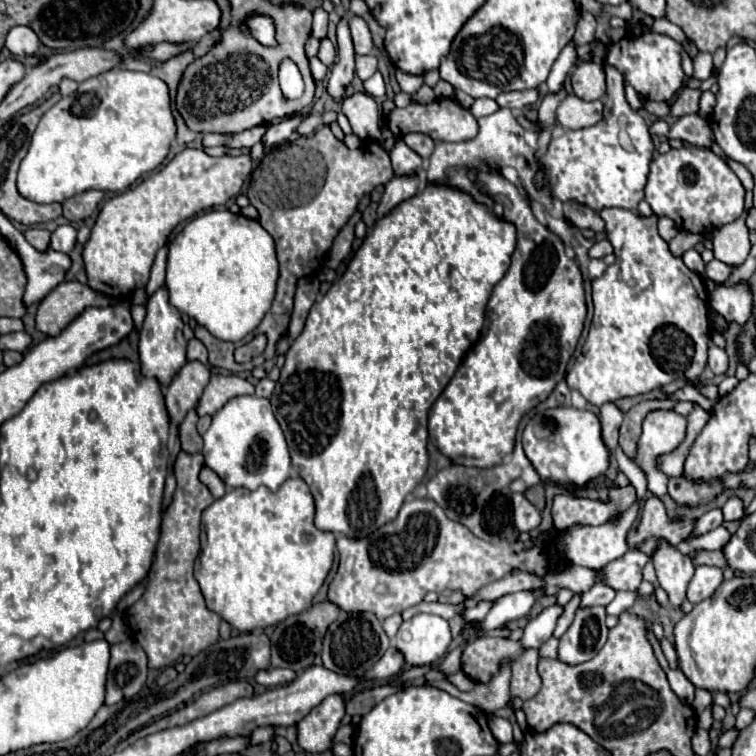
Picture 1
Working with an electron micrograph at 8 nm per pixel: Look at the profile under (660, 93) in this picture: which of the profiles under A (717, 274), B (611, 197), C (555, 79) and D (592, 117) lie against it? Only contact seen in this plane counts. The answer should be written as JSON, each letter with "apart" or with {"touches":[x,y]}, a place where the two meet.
{"A":"apart","B":{"touches":[616,69]},"C":"apart","D":"apart"}

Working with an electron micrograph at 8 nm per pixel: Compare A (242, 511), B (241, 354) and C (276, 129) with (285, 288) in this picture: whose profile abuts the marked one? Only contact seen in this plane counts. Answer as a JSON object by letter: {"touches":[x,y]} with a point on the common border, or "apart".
{"A":"apart","B":{"touches":[266,338]},"C":{"touches":[277,144]}}

